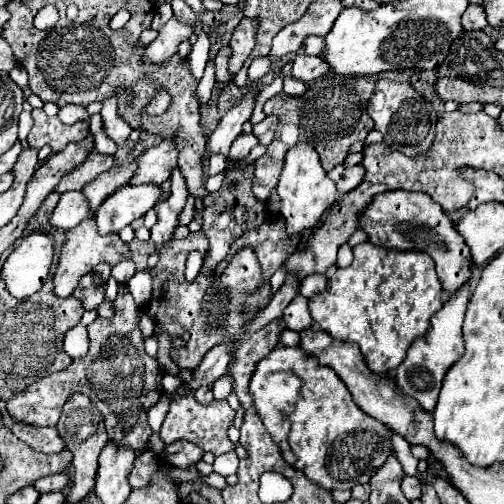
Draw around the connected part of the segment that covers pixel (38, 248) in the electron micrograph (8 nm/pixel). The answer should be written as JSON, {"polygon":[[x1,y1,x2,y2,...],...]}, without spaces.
{"polygon":[[42,233,24,237,4,263,2,279,6,289,18,299,34,295,48,279,52,257,54,239]]}

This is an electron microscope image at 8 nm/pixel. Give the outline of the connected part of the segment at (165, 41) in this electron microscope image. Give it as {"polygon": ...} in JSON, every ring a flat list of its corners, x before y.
{"polygon":[[172,17,164,27,158,29,158,37,144,49,142,61,162,65,166,59,178,53,178,45,186,41,190,35,192,35,192,27]]}

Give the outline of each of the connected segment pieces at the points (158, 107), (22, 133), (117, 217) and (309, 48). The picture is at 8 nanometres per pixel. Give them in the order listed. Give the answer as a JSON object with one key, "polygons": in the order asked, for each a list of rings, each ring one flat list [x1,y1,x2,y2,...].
{"polygons":[[[158,89,156,97,152,99,152,103,146,107,148,115,162,115,170,105,170,95,166,93,166,89]],[[24,111,24,113,20,115,20,121,18,121,18,139,20,139,20,141,26,141,26,135,28,135,32,123,34,123,34,121,32,121,32,115,30,115,28,111]],[[126,185,120,189,120,193,114,193,100,205,94,219,100,233,118,233,132,221,146,215,148,209,152,209,160,197,164,195,164,189,158,185]],[[308,37,308,41,304,43,304,53,306,55,322,55,324,47,322,47,322,37]]]}

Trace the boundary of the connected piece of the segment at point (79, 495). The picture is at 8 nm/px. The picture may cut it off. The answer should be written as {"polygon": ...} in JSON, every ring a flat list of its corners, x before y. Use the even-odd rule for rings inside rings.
{"polygon":[[78,393,64,405,64,411,60,415,56,429,60,431,60,437,64,437,66,447,74,453,72,467,76,467,76,471,72,477,68,503,76,503,76,501,82,501,88,495,88,491,94,487,94,479,96,479,96,471,98,471,98,455,100,455,102,447,108,443,108,435,104,429,104,417,94,409,94,405,92,405,92,401,88,401,88,397,82,397]]}

